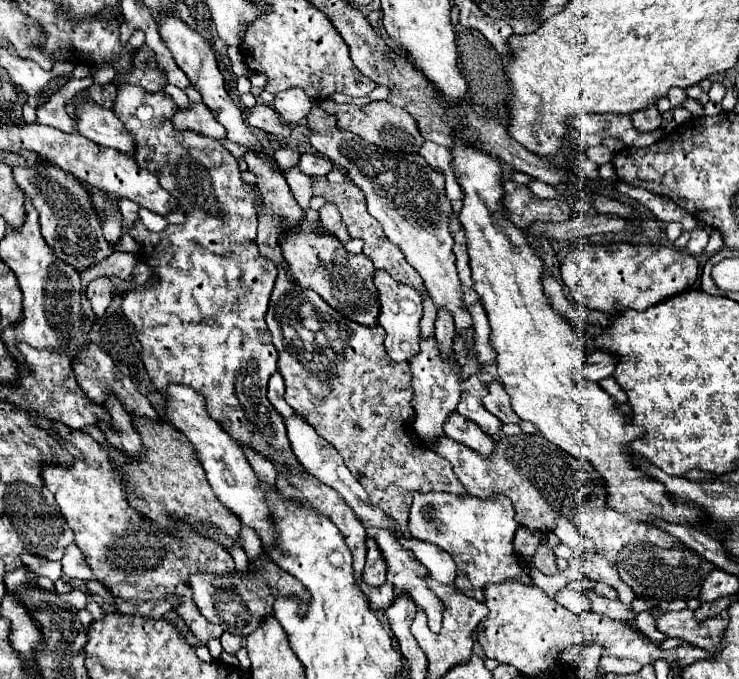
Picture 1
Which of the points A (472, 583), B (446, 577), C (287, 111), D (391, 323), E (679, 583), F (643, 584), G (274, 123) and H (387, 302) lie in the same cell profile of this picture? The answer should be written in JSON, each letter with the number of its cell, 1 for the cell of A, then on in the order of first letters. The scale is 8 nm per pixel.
{"A":1,"B":2,"C":3,"D":4,"E":5,"F":5,"G":6,"H":4}

